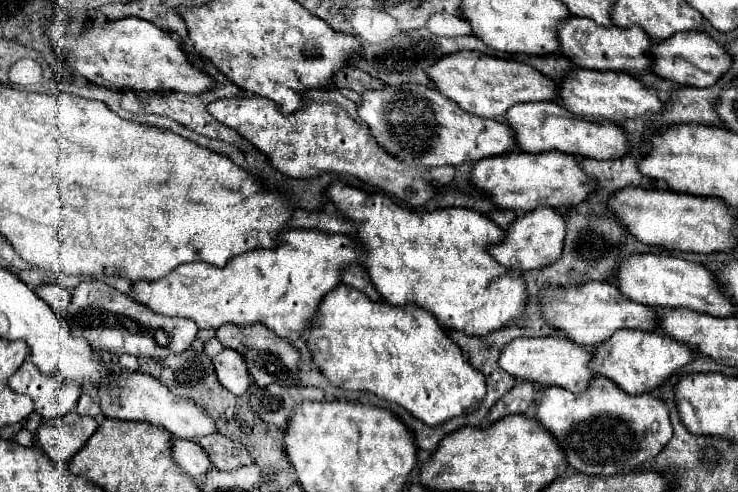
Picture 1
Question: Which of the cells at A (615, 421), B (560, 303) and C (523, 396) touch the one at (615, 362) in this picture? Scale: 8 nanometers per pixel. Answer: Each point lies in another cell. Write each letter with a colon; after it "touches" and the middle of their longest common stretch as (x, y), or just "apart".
A: touches (623, 389)
B: touches (621, 330)
C: apart

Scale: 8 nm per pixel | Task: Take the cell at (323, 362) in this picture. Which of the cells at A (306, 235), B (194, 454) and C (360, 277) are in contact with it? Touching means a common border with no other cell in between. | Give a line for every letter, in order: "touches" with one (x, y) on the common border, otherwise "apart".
A: touches (318, 307)
B: apart
C: touches (363, 292)

